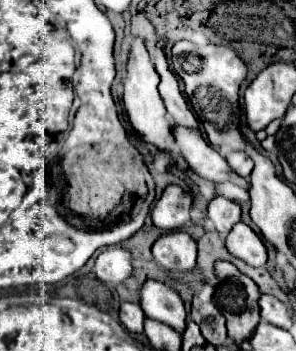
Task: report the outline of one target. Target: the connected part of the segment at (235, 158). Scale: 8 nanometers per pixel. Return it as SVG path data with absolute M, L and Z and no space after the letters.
M232 151L226 155L226 161L230 163L230 167L240 175L240 177L248 177L254 169L254 161L246 155L246 153L240 153L240 151Z

